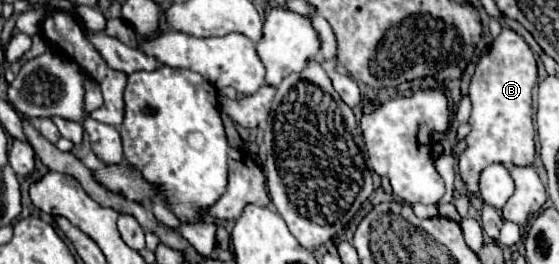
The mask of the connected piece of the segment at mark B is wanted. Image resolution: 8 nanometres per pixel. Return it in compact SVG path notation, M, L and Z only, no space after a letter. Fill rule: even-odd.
M504 27L492 41L490 51L480 59L470 83L472 115L470 135L466 137L466 151L458 157L460 175L468 191L478 195L480 171L490 163L514 163L528 167L534 163L534 123L532 123L532 89L538 79L536 59L526 41L512 29Z

